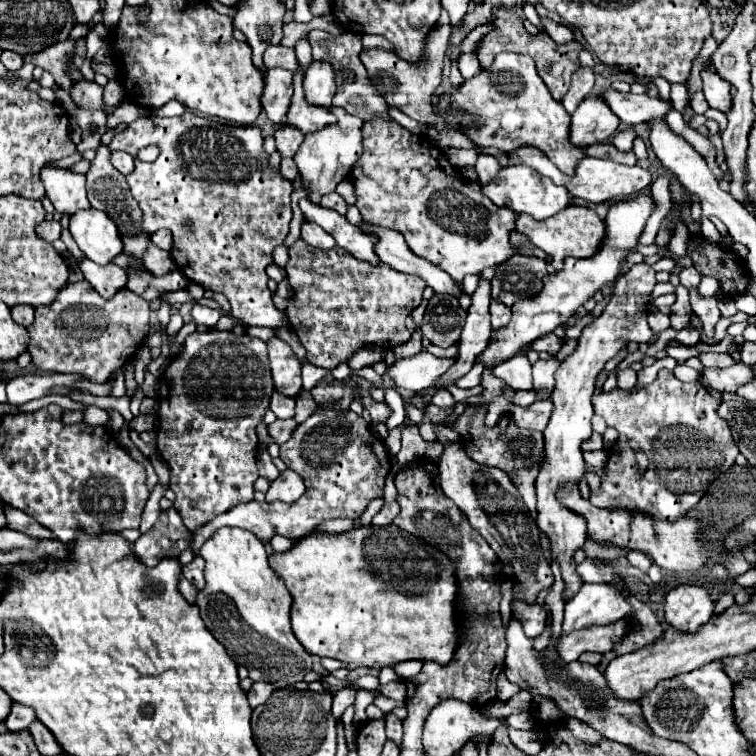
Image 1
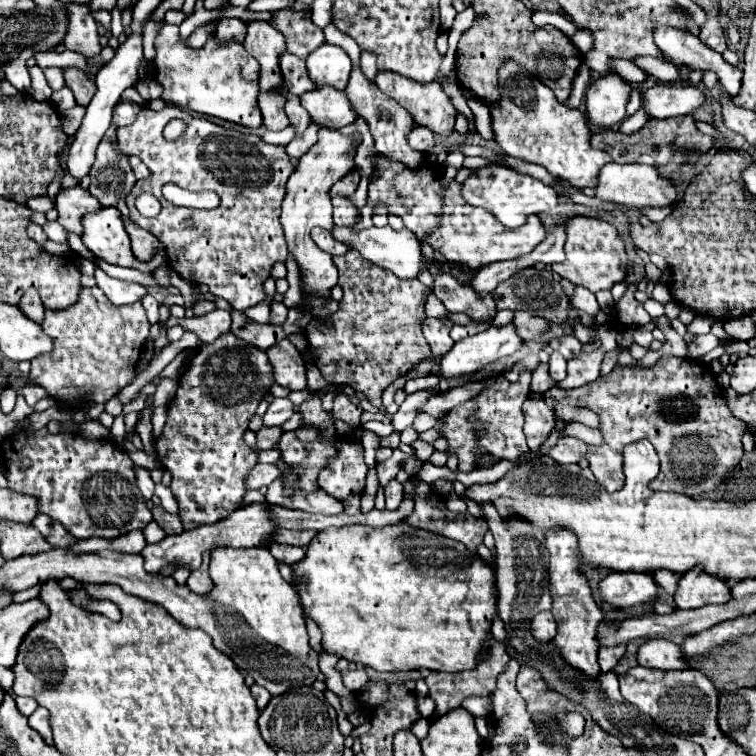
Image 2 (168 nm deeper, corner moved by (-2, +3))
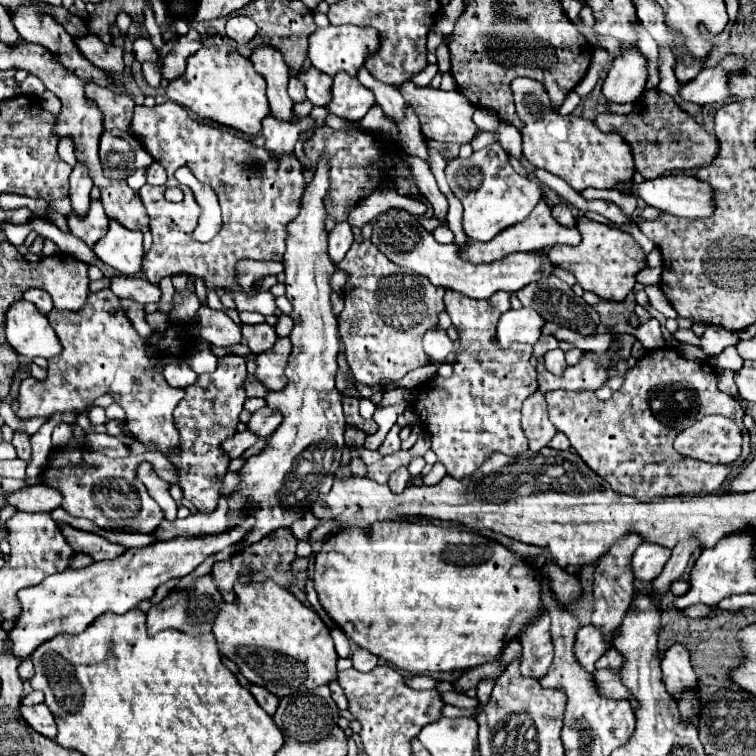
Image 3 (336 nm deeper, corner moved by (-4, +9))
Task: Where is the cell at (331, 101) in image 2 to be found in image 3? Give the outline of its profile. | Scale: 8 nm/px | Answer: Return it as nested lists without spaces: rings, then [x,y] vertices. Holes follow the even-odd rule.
[[[347,73],[335,75],[331,87],[331,101],[327,105],[329,113],[349,121],[359,121],[373,107],[373,103],[375,103],[373,91],[363,87],[357,81],[357,77],[349,77]]]

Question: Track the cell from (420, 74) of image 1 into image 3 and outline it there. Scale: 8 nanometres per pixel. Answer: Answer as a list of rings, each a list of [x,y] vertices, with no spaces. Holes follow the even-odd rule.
[[[407,81],[405,85],[397,87],[403,99],[413,107],[421,121],[421,131],[427,139],[435,139],[441,143],[471,143],[473,135],[479,131],[477,125],[473,123],[473,113],[475,107],[467,101],[467,97],[459,91],[443,91],[443,89],[433,89],[433,87],[419,87],[413,81]]]

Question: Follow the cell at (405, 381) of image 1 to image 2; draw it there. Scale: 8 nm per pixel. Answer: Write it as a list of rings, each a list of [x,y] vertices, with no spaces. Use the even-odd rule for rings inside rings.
[[[507,323],[503,327],[491,325],[489,329],[467,337],[453,345],[453,349],[441,361],[441,377],[467,377],[481,367],[513,355],[525,341],[517,335],[517,327]]]

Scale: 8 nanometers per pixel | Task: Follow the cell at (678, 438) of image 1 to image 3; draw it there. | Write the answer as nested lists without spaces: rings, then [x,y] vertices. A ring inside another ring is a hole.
[[[663,347],[645,353],[645,357],[639,359],[639,363],[625,371],[625,379],[619,391],[615,391],[607,401],[597,399],[595,393],[589,391],[549,391],[545,393],[547,407],[549,407],[549,419],[557,427],[557,431],[565,433],[571,441],[571,447],[579,453],[579,457],[605,481],[611,483],[611,487],[617,493],[629,493],[635,495],[641,501],[651,501],[659,495],[707,495],[715,493],[723,481],[731,475],[735,467],[739,467],[747,459],[747,445],[749,437],[743,433],[743,453],[735,463],[721,465],[721,463],[705,463],[691,457],[681,457],[673,449],[673,415],[675,421],[685,423],[687,419],[701,419],[705,415],[725,415],[733,421],[741,421],[743,409],[741,405],[727,393],[719,391],[717,387],[717,375],[715,369],[709,367],[703,361],[685,359],[677,353],[677,349]]]

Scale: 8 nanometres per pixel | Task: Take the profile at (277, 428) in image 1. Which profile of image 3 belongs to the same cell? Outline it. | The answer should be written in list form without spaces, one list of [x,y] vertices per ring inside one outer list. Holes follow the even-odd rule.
[[[243,431],[243,433],[235,433],[229,441],[225,441],[225,451],[231,455],[231,457],[241,457],[249,447],[255,445],[259,437],[251,431]]]

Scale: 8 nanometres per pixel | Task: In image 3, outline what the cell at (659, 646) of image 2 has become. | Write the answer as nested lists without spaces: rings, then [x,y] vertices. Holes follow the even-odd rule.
[[[681,643],[671,645],[661,655],[661,673],[663,685],[673,697],[679,697],[685,689],[697,687],[697,677],[689,659],[689,649]]]

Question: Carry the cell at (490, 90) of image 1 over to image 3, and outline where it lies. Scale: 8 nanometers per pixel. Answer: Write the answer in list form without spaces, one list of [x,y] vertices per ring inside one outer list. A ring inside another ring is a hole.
[[[517,77],[511,83],[517,115],[523,121],[523,157],[541,169],[561,177],[575,191],[587,187],[613,189],[619,181],[633,177],[633,155],[629,145],[617,133],[601,133],[597,125],[579,115],[561,115],[549,101],[549,93],[541,81]]]

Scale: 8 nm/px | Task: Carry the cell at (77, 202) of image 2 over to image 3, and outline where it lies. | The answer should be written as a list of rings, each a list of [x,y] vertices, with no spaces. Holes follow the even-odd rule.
[[[91,199],[89,213],[85,217],[77,217],[71,211],[71,215],[67,215],[67,225],[69,225],[69,233],[73,233],[75,237],[83,239],[91,247],[107,233],[109,217],[105,215],[101,201],[99,199]]]

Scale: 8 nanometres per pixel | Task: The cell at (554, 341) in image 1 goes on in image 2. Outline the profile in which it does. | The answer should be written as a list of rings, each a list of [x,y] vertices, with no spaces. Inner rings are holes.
[[[571,335],[569,337],[563,337],[563,339],[553,339],[549,345],[555,351],[563,353],[565,359],[575,359],[575,357],[581,355],[581,343],[577,341],[577,337],[571,337]]]

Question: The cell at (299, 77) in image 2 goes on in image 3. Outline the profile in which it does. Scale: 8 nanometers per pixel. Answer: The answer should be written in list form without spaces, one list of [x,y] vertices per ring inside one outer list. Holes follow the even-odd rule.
[[[301,69],[297,71],[297,77],[301,77],[301,83],[305,85],[307,91],[307,99],[313,105],[321,105],[325,107],[329,103],[329,91],[331,91],[331,83],[333,79],[325,73],[321,73],[319,69]]]

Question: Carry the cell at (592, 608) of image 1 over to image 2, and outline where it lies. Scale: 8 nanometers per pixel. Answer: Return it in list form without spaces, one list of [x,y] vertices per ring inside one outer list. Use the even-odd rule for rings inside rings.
[[[635,571],[609,573],[599,583],[599,591],[605,603],[611,603],[619,609],[637,603],[651,603],[654,612],[658,614],[670,614],[676,610],[675,606],[653,601],[653,595],[657,593],[657,583],[651,573],[635,573]]]

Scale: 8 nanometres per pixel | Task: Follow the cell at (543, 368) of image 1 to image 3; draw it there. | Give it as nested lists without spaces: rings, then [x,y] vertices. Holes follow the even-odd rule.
[[[553,349],[553,351],[549,351],[549,353],[545,355],[545,367],[547,367],[551,373],[561,375],[561,373],[565,371],[565,367],[567,367],[563,351],[561,351],[561,349]]]

